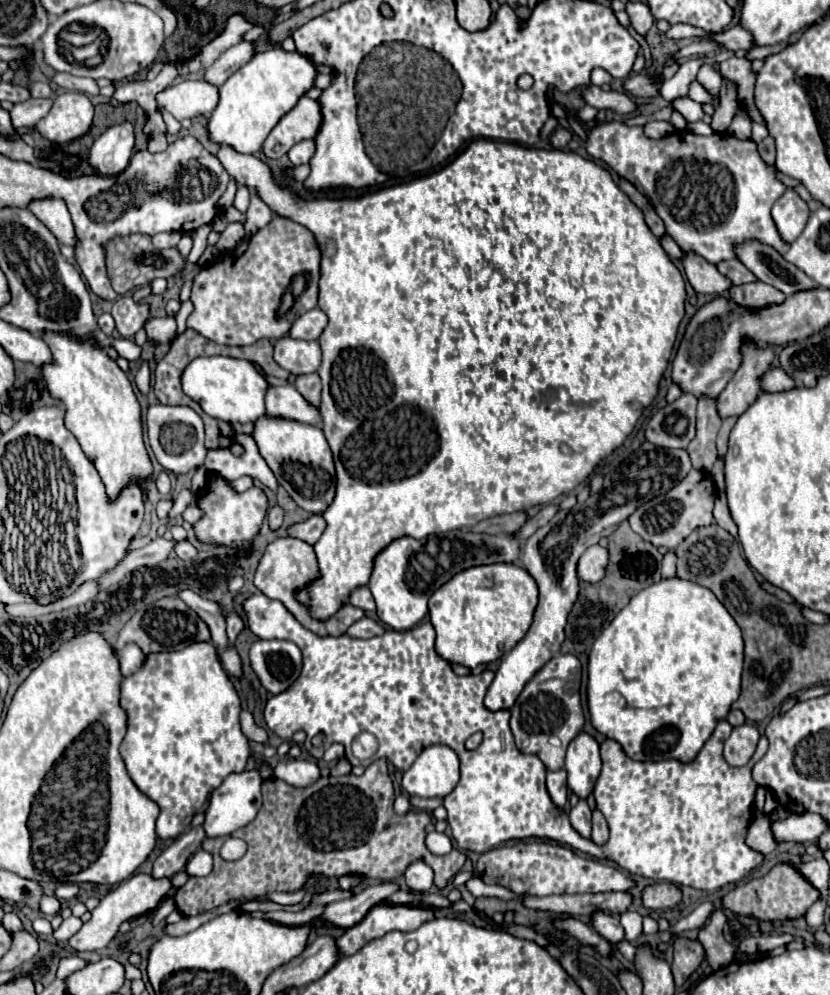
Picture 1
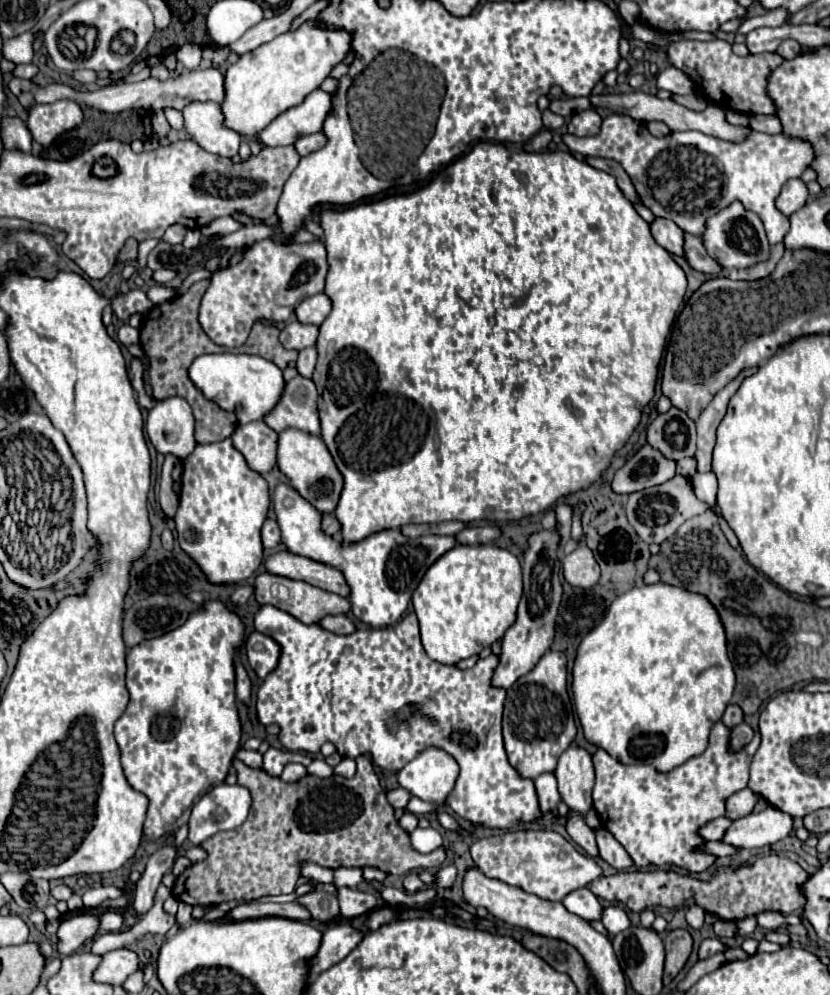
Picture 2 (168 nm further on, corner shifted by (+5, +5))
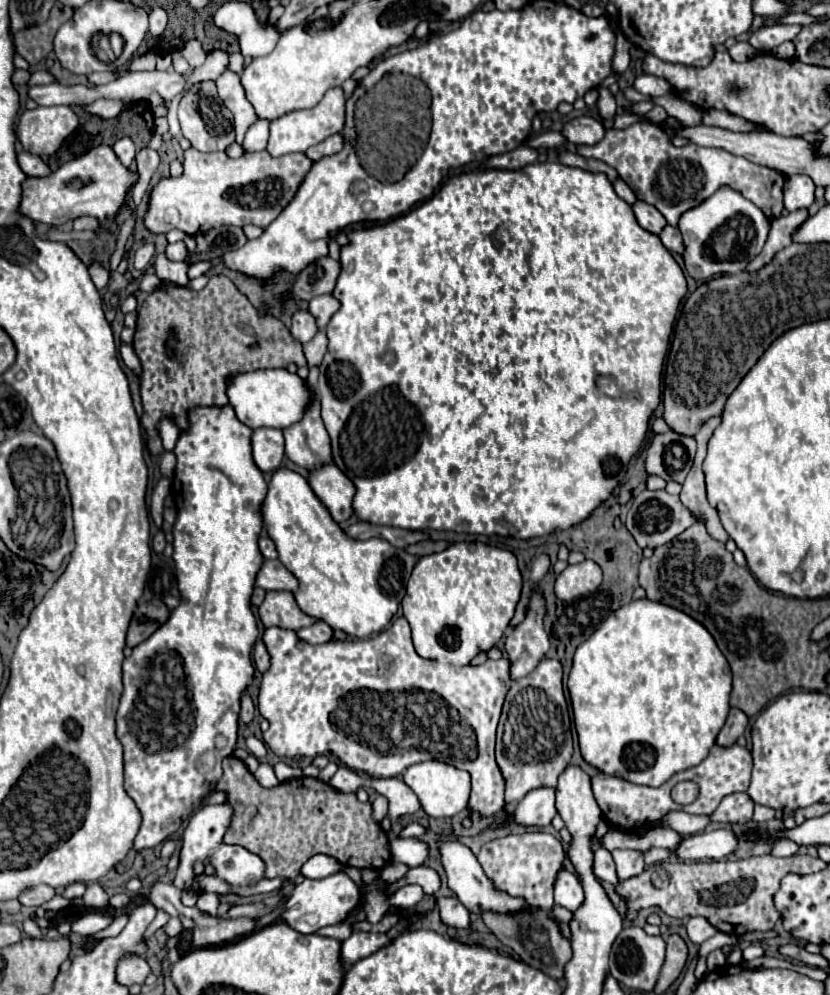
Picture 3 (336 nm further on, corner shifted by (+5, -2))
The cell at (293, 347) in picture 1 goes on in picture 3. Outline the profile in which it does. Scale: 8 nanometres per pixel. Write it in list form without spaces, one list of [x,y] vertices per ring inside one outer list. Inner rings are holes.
[[[299,309],[293,313],[293,325],[291,325],[291,333],[295,335],[295,339],[299,339],[301,343],[307,343],[313,339],[317,331],[315,325],[315,317],[307,311],[307,309]]]

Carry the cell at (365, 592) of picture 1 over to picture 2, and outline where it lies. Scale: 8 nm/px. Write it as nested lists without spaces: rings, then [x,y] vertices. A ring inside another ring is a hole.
[[[291,552],[271,554],[265,566],[267,566],[267,572],[277,574],[277,576],[303,580],[303,582],[309,582],[317,588],[323,588],[327,592],[333,592],[345,598],[349,598],[351,594],[351,588],[339,568],[321,564],[317,560],[311,560],[299,554],[291,554]]]

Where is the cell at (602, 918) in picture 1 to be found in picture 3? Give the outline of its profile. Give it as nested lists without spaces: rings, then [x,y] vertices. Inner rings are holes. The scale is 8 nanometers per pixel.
[[[559,869],[553,893],[555,893],[555,903],[569,911],[575,911],[575,907],[583,903],[583,889],[579,887],[579,879],[567,869]]]

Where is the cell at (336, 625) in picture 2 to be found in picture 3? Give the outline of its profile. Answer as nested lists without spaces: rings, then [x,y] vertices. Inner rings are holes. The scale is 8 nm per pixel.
[[[315,621],[311,627],[297,631],[297,637],[311,643],[311,645],[327,643],[327,641],[331,641],[331,635],[333,635],[333,629],[327,627],[327,623],[323,623],[323,621]]]

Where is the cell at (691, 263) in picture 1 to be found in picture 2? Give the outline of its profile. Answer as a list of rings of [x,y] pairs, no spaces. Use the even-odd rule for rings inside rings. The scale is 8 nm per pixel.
[[[655,218],[655,222],[651,224],[651,234],[667,252],[671,252],[673,256],[683,256],[685,258],[685,248],[683,248],[685,234],[675,222]]]

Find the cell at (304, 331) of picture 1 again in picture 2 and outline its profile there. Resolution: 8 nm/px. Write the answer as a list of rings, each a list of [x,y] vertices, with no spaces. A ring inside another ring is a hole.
[[[319,294],[319,296],[311,296],[307,300],[303,300],[297,310],[295,310],[295,316],[301,324],[313,324],[313,326],[319,326],[327,314],[331,312],[331,302],[327,300],[325,294]]]

